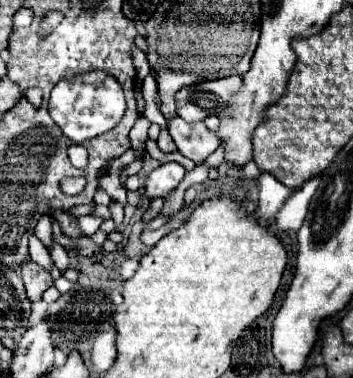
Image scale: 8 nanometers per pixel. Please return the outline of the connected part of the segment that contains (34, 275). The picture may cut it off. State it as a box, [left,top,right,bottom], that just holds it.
[19,259,53,301]

